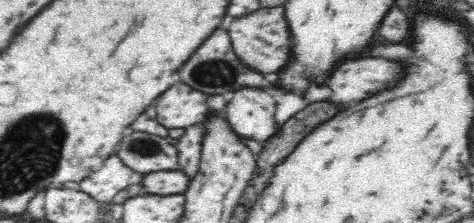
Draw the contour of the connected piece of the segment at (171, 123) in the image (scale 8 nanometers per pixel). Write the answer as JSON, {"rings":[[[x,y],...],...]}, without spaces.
{"rings":[[[178,82],[154,103],[159,123],[167,129],[189,128],[201,124],[209,113],[206,93]]]}

